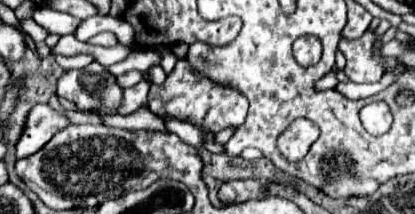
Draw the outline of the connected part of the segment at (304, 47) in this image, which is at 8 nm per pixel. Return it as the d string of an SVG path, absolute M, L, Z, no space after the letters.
M313 35L299 37L292 46L293 55L300 65L313 65L319 61L319 39Z

